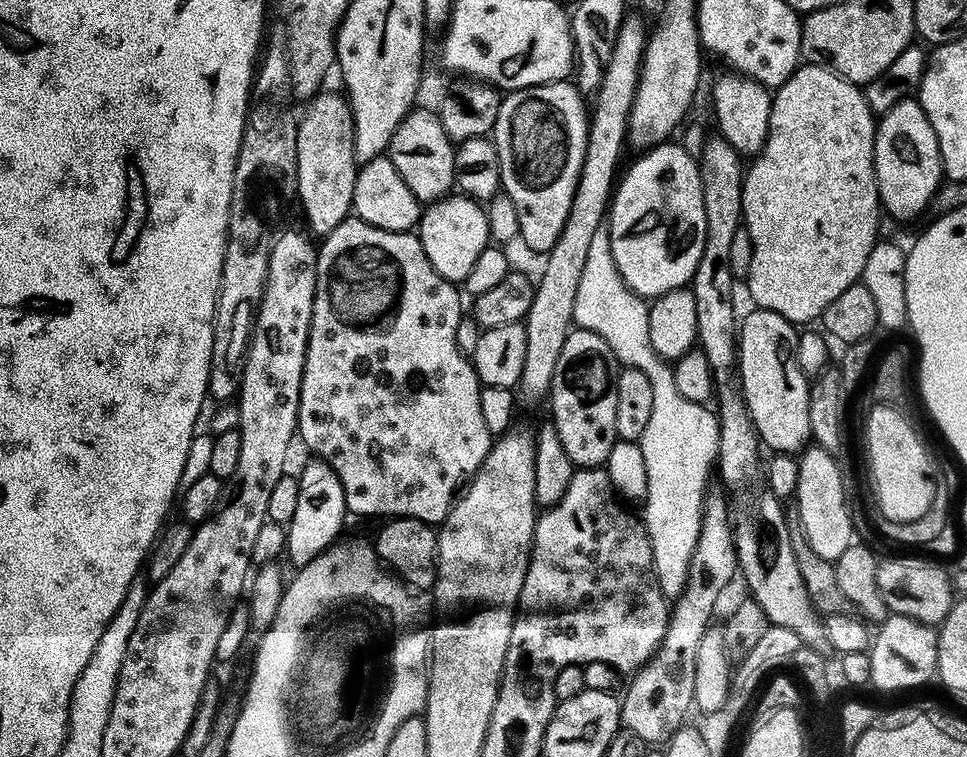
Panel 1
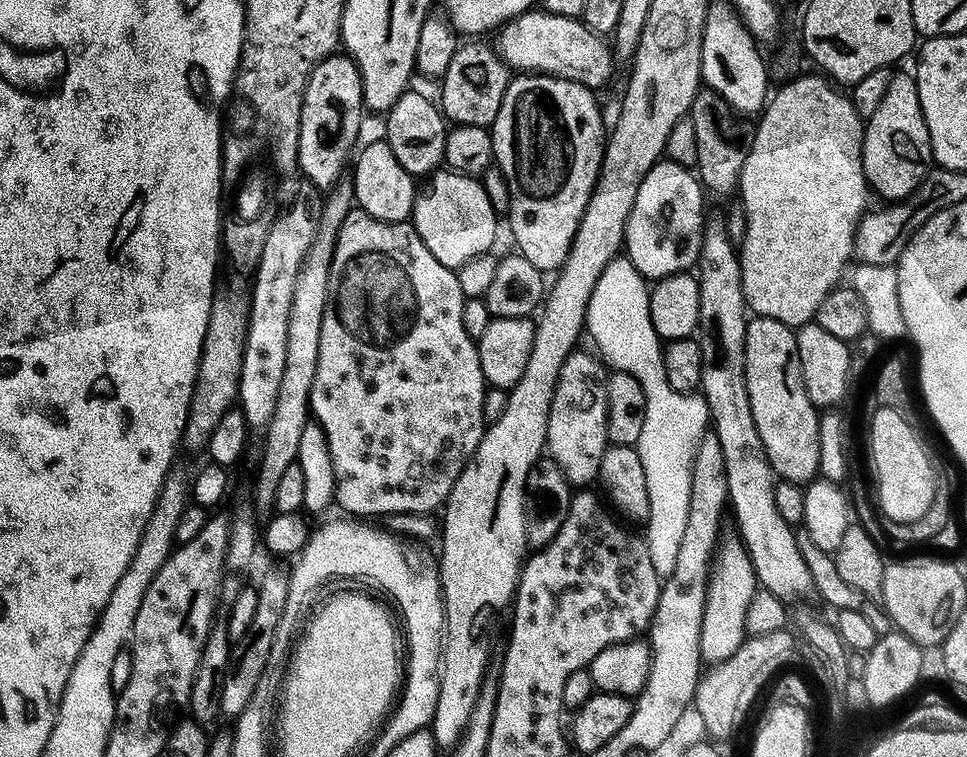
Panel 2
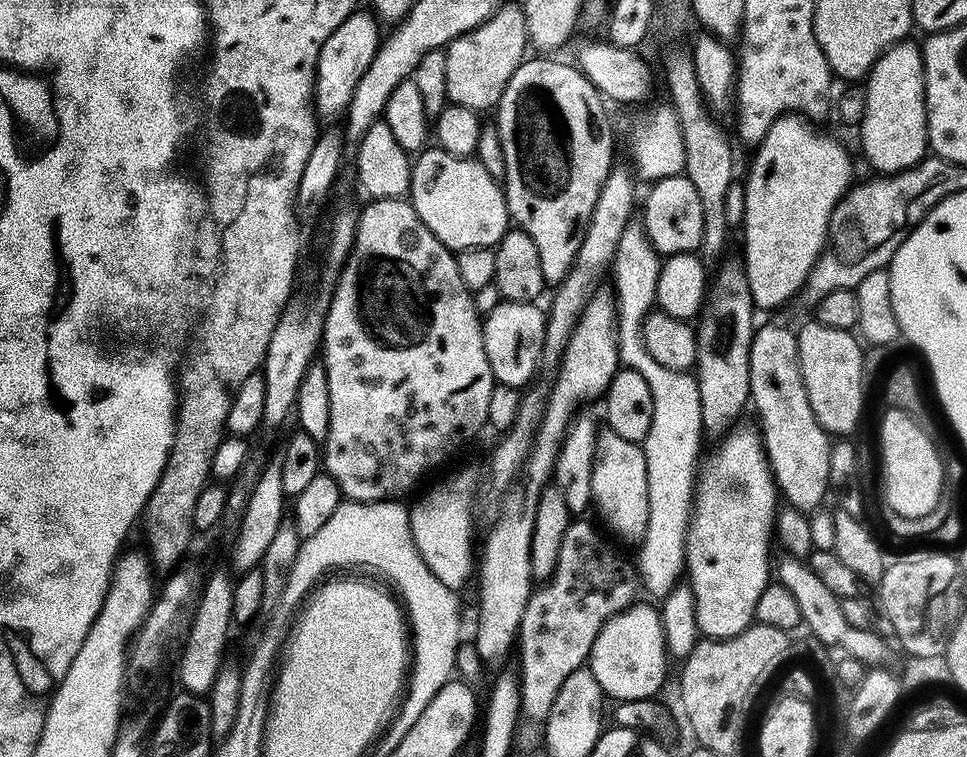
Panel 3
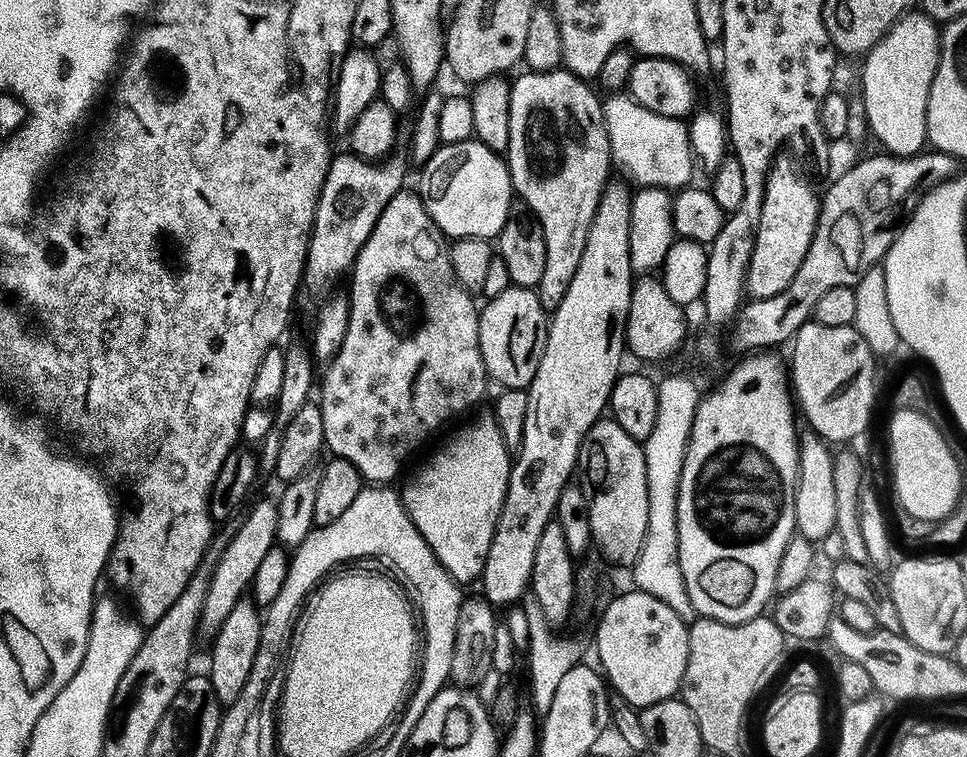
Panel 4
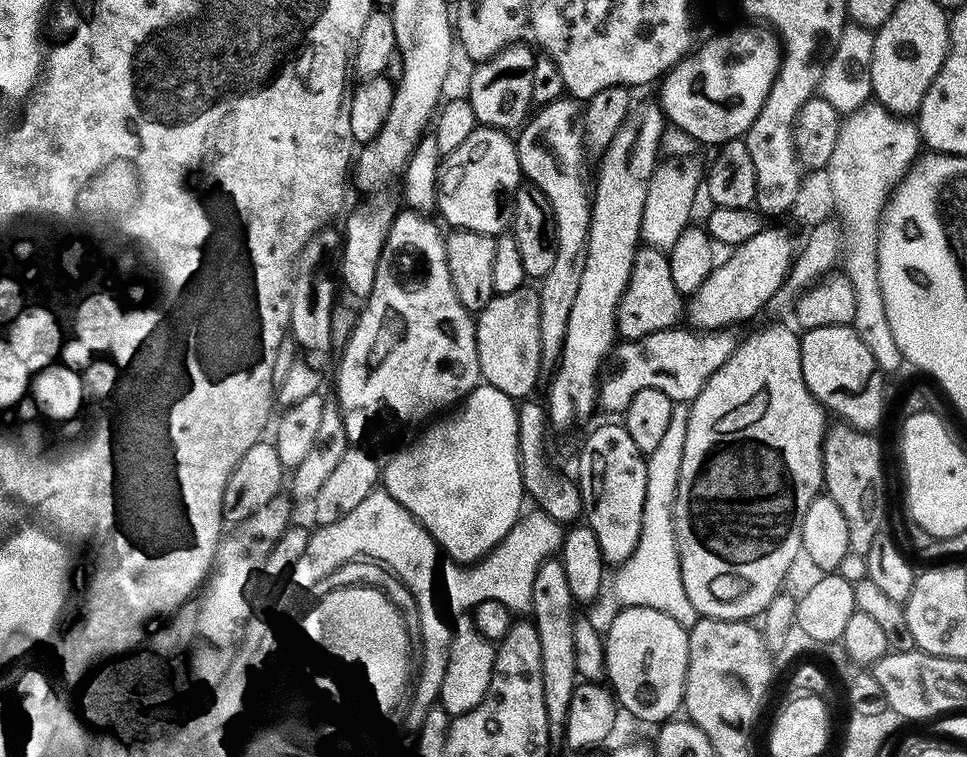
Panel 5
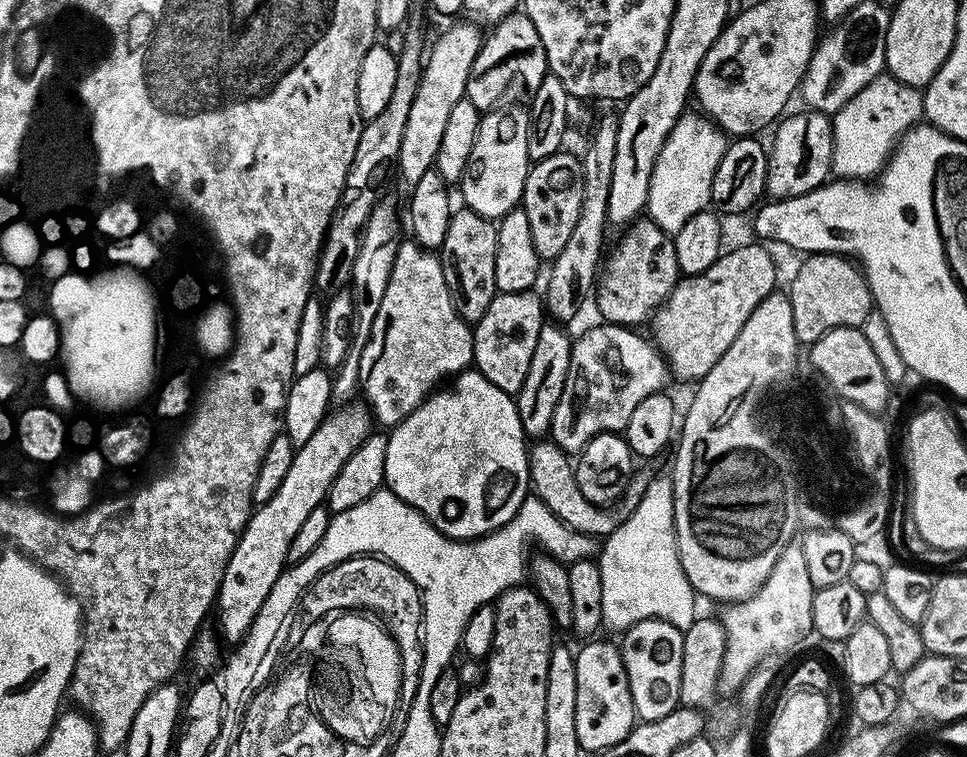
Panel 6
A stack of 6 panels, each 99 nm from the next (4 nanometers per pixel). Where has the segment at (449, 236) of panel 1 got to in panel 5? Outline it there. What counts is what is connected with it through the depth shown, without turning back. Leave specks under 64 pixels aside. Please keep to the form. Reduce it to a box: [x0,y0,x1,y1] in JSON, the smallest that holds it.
[438,126,522,237]

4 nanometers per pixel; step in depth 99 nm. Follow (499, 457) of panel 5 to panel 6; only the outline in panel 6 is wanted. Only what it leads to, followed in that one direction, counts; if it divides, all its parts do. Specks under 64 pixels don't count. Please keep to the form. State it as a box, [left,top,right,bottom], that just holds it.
[386,370,532,540]

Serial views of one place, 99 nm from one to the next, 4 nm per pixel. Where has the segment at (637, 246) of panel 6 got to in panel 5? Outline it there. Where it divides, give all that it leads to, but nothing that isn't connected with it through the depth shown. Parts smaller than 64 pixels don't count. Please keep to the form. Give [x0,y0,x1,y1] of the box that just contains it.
[616,247,682,340]

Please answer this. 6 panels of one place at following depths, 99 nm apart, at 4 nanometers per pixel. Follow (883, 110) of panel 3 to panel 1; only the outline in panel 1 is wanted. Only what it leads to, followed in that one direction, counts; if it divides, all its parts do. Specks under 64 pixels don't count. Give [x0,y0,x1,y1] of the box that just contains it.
[874,99,942,220]

